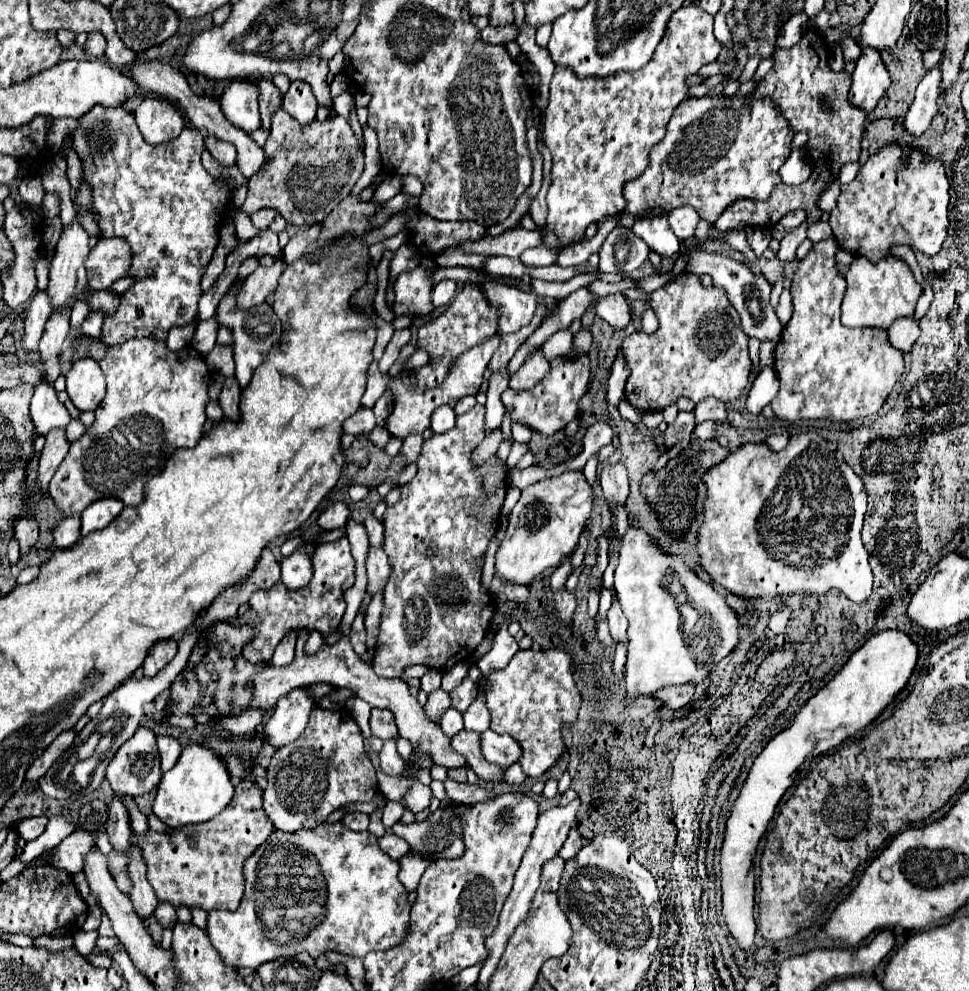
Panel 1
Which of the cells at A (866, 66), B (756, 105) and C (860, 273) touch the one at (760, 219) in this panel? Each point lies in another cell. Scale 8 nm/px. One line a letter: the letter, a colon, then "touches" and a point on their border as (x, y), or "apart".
A: touches (850, 102)
B: touches (778, 108)
C: apart

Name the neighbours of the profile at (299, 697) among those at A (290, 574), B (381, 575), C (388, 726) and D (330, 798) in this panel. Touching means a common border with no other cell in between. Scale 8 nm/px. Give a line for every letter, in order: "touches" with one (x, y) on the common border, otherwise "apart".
A: apart
B: apart
C: apart
D: touches (302, 731)

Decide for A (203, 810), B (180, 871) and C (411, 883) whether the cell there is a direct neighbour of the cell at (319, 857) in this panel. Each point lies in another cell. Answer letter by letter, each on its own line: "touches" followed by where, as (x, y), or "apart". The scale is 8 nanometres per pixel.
A: apart
B: touches (244, 879)
C: touches (399, 878)

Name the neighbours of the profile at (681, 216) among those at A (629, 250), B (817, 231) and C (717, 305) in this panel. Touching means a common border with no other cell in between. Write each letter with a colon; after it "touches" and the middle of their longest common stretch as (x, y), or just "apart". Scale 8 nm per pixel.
A: apart
B: apart
C: apart

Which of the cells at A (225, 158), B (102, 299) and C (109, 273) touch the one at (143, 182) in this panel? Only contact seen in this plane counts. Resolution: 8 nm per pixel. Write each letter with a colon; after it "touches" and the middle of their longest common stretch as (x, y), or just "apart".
A: touches (203, 143)
B: touches (115, 307)
C: touches (127, 247)

